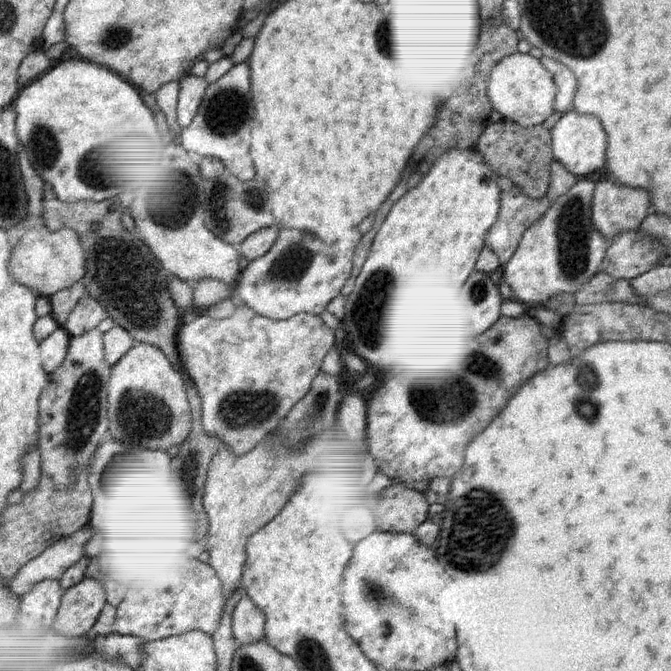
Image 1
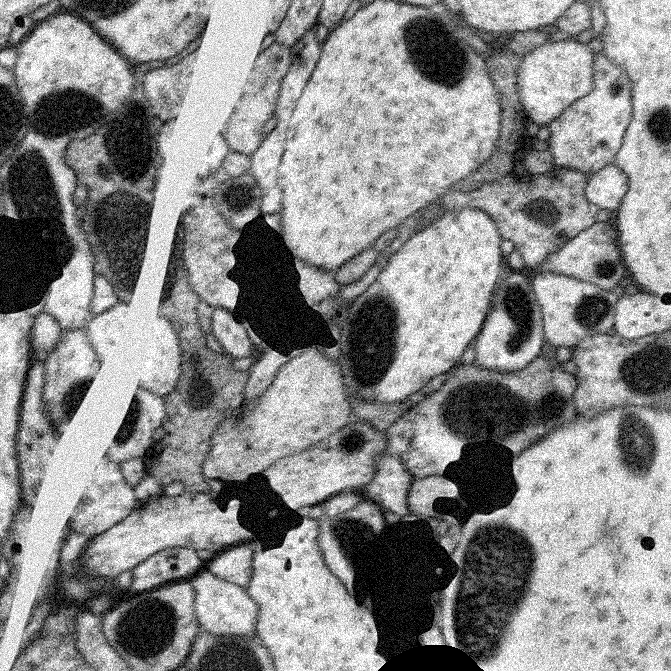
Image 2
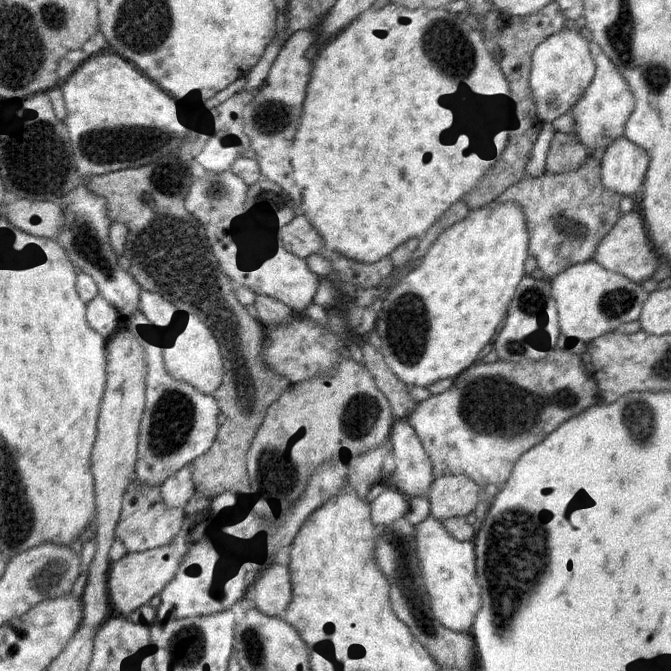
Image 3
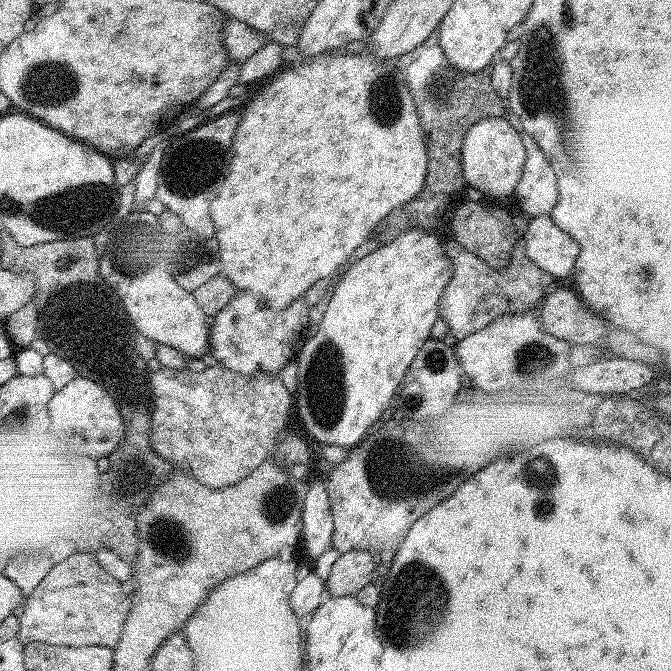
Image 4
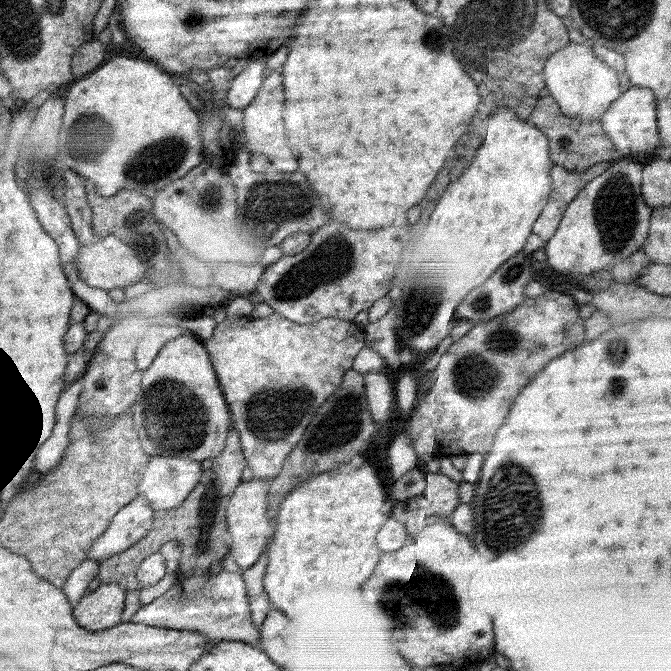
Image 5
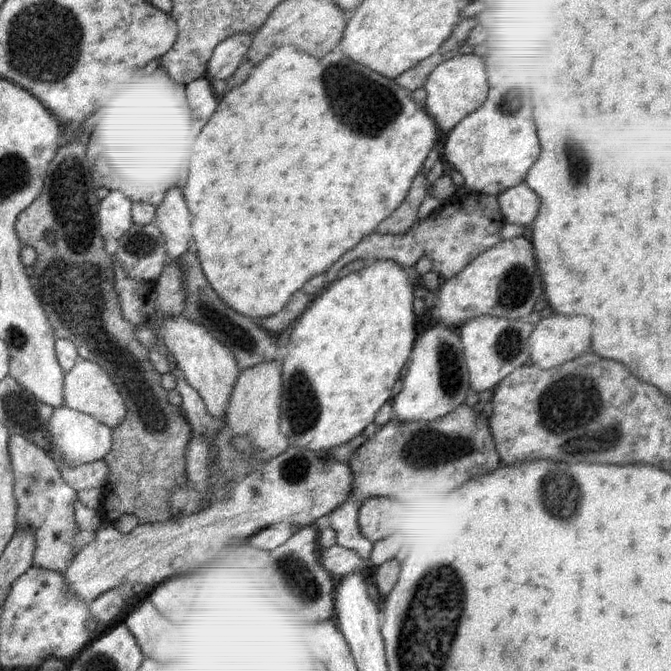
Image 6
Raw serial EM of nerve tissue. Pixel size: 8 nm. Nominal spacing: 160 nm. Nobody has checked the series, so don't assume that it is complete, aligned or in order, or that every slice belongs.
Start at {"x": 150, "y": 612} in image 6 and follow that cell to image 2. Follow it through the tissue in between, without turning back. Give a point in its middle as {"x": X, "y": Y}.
{"x": 224, "y": 609}

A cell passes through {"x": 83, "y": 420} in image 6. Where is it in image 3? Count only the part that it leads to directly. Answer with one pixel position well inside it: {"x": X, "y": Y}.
{"x": 178, "y": 425}

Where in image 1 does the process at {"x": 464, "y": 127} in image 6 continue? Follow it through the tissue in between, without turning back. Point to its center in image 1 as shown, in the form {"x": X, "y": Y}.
{"x": 565, "y": 79}

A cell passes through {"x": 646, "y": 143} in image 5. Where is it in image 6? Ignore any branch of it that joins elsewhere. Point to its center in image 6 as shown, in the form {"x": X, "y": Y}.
{"x": 520, "y": 205}

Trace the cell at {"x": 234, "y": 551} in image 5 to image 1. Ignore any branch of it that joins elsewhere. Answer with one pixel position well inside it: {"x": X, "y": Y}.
{"x": 242, "y": 494}

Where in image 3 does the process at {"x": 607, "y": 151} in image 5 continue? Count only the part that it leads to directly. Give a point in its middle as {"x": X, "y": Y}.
{"x": 567, "y": 154}

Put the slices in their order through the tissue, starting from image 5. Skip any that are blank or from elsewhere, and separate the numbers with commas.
5, 1, 4, 3, 2, 6

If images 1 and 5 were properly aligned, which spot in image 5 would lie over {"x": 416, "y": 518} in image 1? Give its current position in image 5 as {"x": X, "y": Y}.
{"x": 453, "y": 501}

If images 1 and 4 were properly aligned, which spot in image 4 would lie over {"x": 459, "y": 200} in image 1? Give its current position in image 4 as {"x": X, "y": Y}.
{"x": 419, "y": 262}

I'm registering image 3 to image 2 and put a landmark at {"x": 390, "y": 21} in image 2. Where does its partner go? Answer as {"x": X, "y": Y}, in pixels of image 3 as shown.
{"x": 405, "y": 33}

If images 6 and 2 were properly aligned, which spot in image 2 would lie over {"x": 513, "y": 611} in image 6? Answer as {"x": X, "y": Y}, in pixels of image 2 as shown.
{"x": 586, "y": 599}

